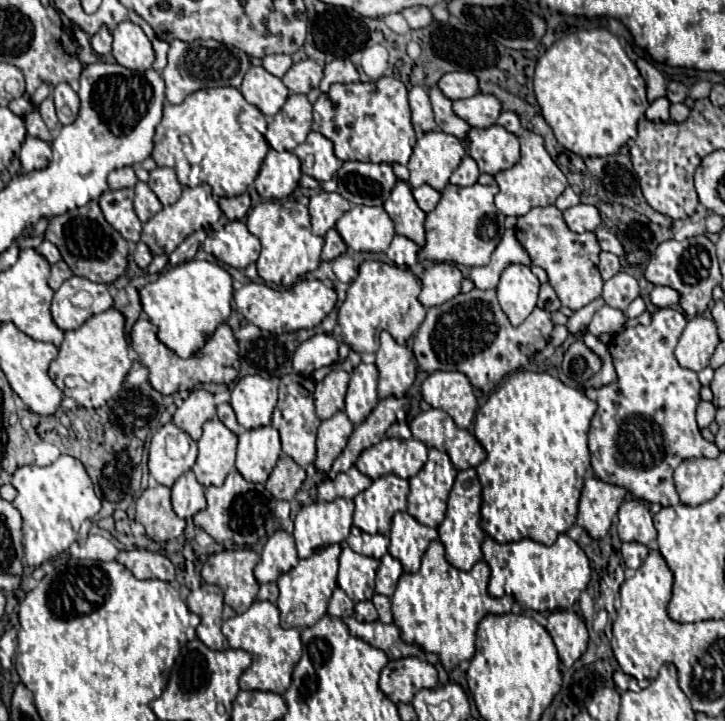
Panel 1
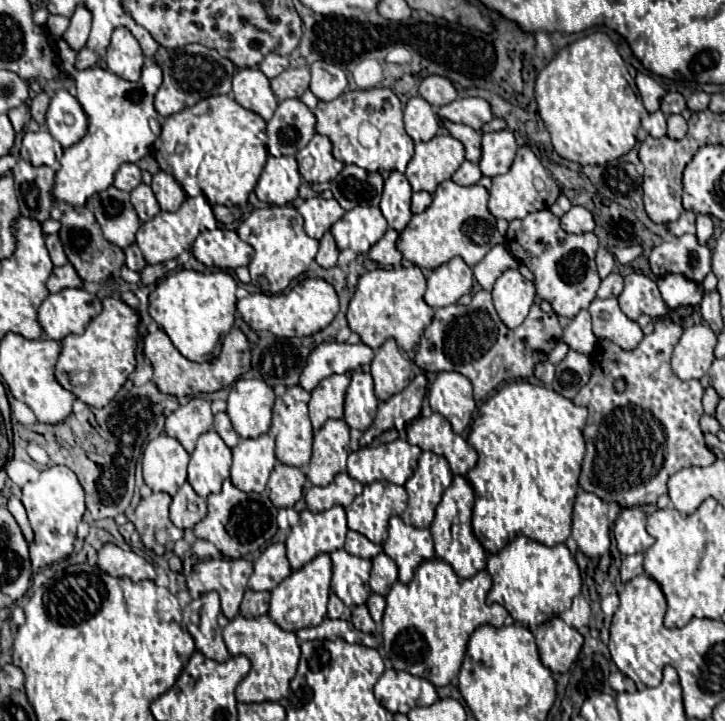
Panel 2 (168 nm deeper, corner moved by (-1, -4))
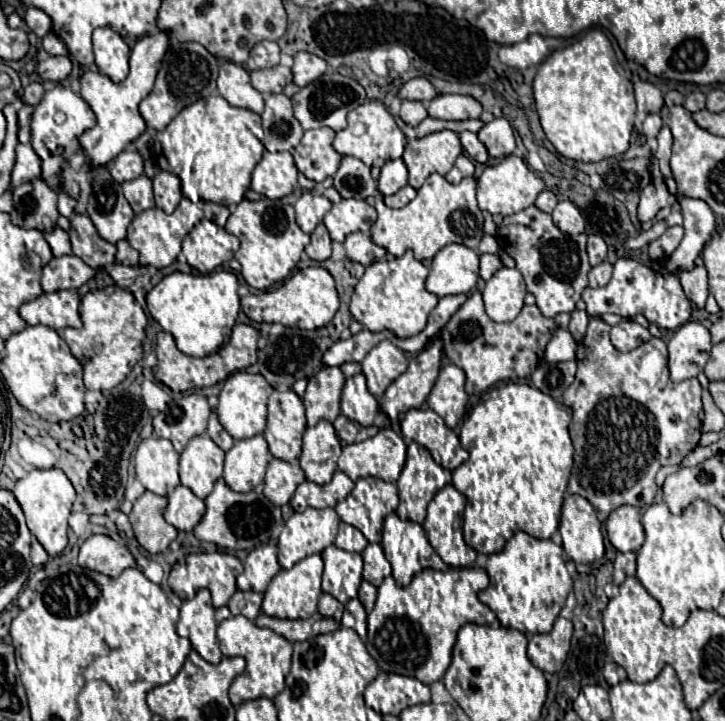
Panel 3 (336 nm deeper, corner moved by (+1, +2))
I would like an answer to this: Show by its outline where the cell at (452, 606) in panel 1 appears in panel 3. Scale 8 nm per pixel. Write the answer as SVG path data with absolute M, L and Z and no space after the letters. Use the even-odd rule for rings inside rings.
M423 569L407 587L399 587L393 577L387 577L379 587L375 609L369 613L367 651L383 671L411 675L431 685L441 681L457 639L457 631L465 623L491 625L497 615L477 599L477 593L489 585L485 569Z

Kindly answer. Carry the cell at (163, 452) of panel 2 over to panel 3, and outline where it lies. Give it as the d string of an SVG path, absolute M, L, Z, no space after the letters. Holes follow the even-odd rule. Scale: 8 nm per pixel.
M163 437L143 439L135 455L137 479L147 491L169 497L179 485L179 453Z

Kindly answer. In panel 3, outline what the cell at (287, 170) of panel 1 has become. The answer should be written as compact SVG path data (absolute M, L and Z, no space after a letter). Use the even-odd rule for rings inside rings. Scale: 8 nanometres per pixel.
M265 151L251 175L251 189L269 199L283 199L297 187L297 173L291 153Z

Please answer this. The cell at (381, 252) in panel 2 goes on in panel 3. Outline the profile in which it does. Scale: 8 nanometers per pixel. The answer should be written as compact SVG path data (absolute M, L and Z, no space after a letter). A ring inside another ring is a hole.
M351 233L345 239L345 249L347 249L347 257L361 265L369 265L375 259L381 259L387 255L387 251L383 247L379 247L371 239L369 233Z

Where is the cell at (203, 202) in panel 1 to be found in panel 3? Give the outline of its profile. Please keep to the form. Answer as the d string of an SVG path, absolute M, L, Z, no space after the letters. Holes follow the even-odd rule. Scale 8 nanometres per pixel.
M183 197L173 213L165 213L163 209L157 209L157 207L147 209L145 213L139 213L127 229L127 241L131 243L133 249L139 251L141 265L153 265L153 267L161 269L161 267L171 265L177 259L177 255L181 253L183 237L201 219L203 219L203 209L195 203L191 203L187 197Z

